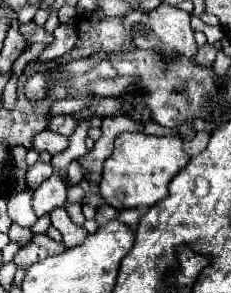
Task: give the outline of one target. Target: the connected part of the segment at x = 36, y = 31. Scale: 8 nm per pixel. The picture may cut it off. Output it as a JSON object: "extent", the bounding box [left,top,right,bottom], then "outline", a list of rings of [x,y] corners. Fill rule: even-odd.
{"extent":[20,22,54,46],"outline":[[[28,22],[28,24],[20,26],[20,32],[22,32],[22,36],[24,36],[30,44],[40,42],[40,44],[48,46],[48,44],[54,42],[54,32],[48,32],[44,26],[38,26],[38,24],[34,24],[34,22]]]}

